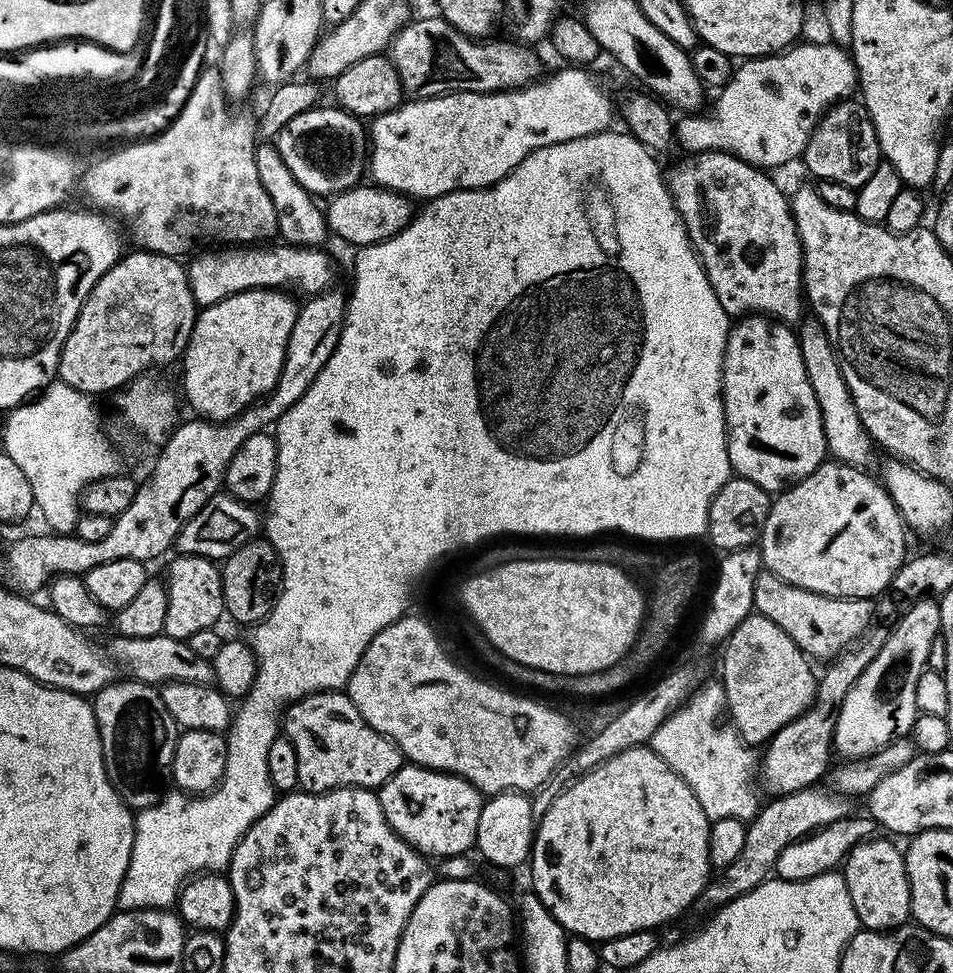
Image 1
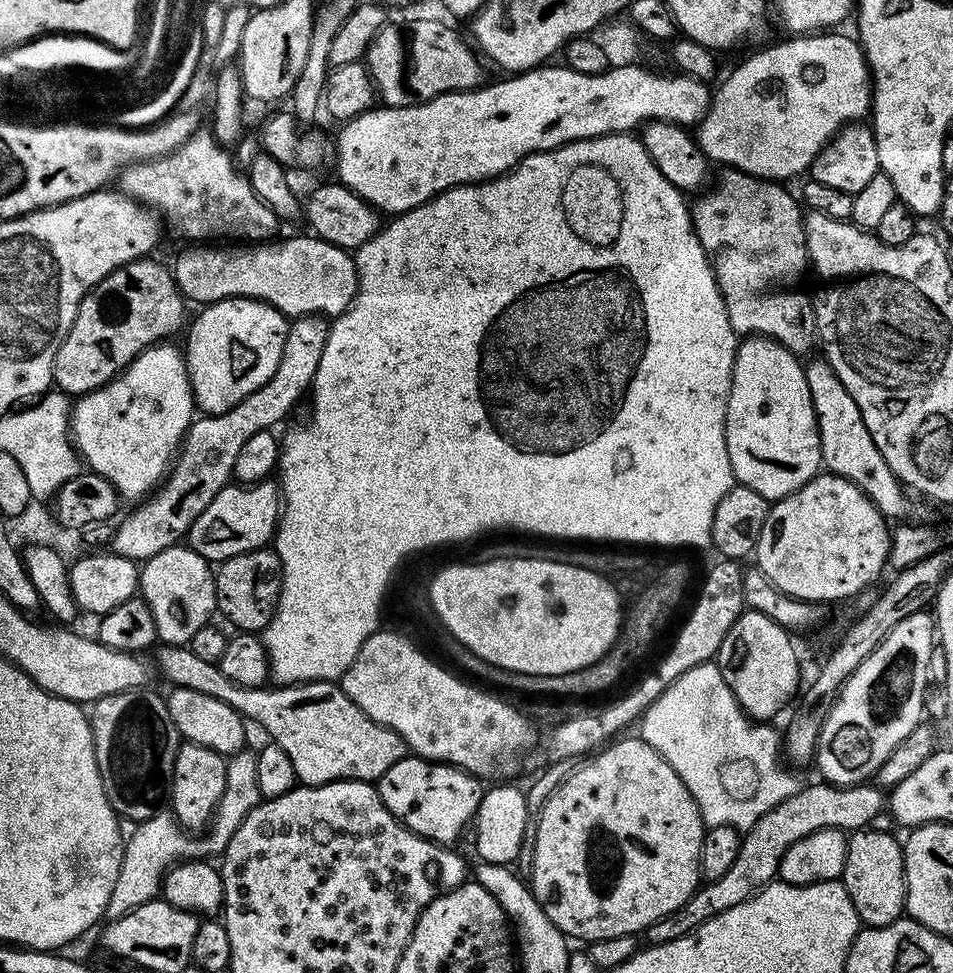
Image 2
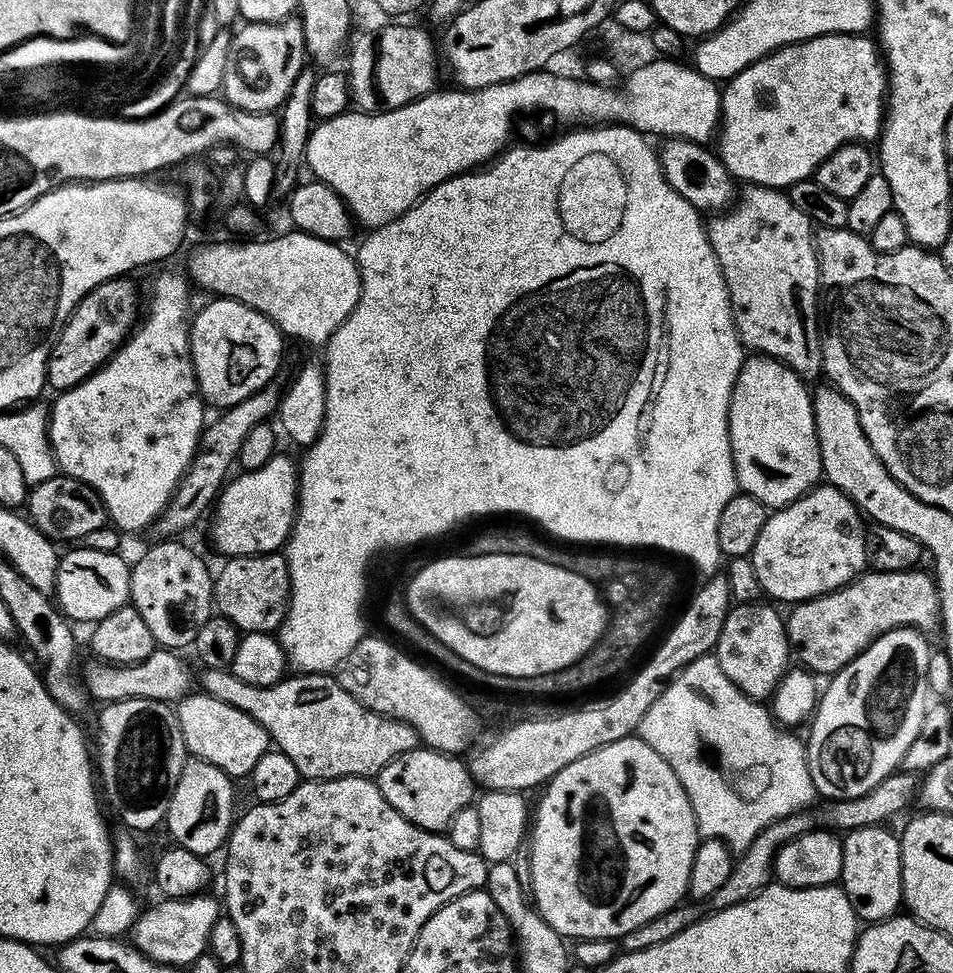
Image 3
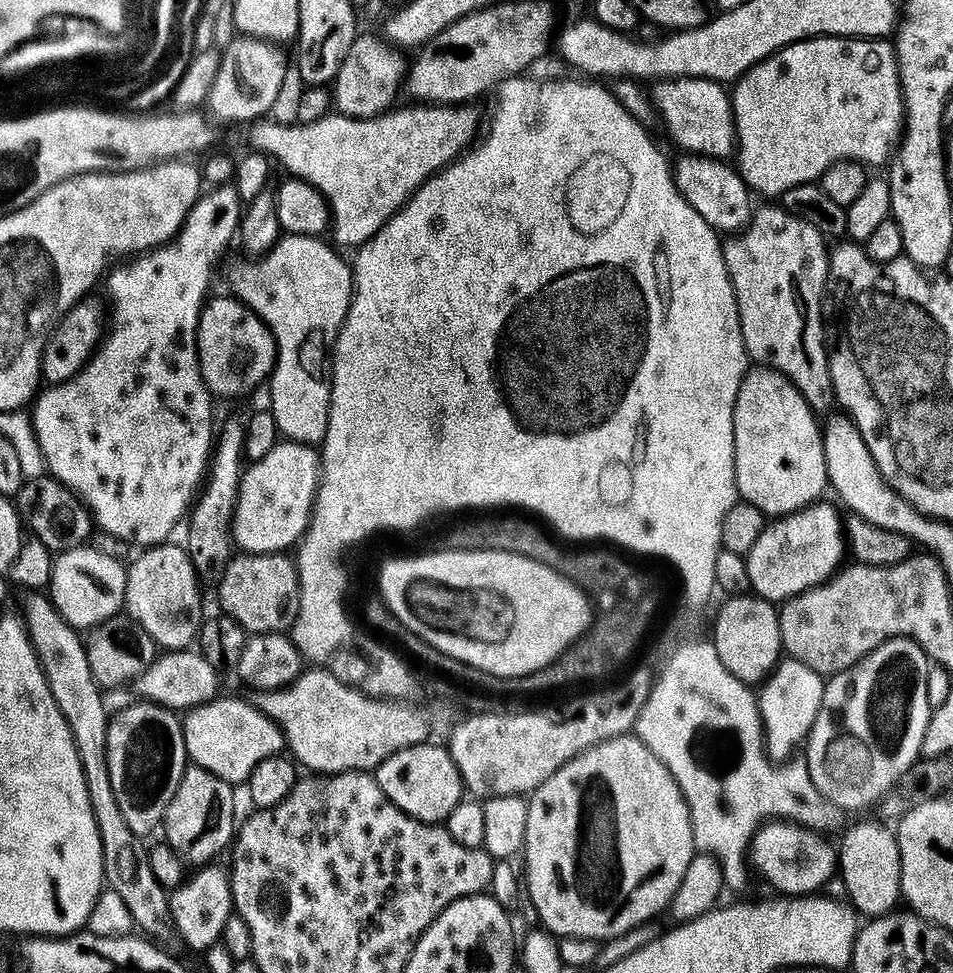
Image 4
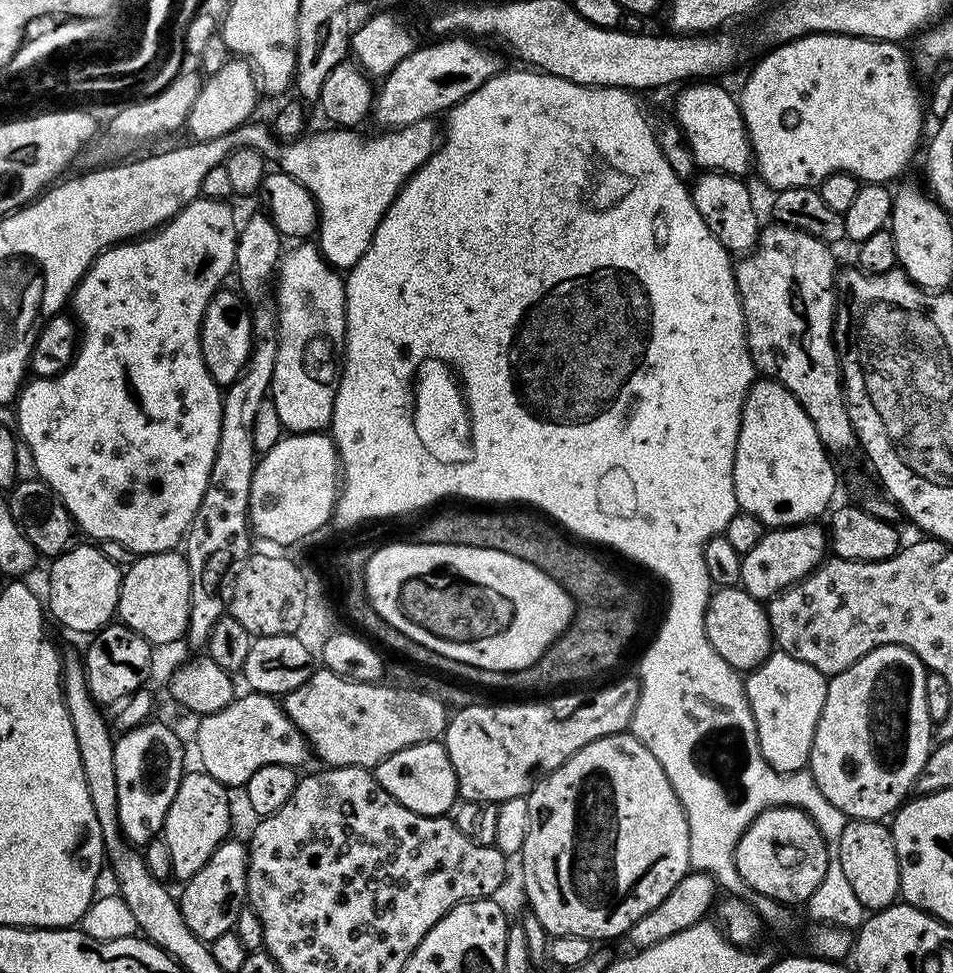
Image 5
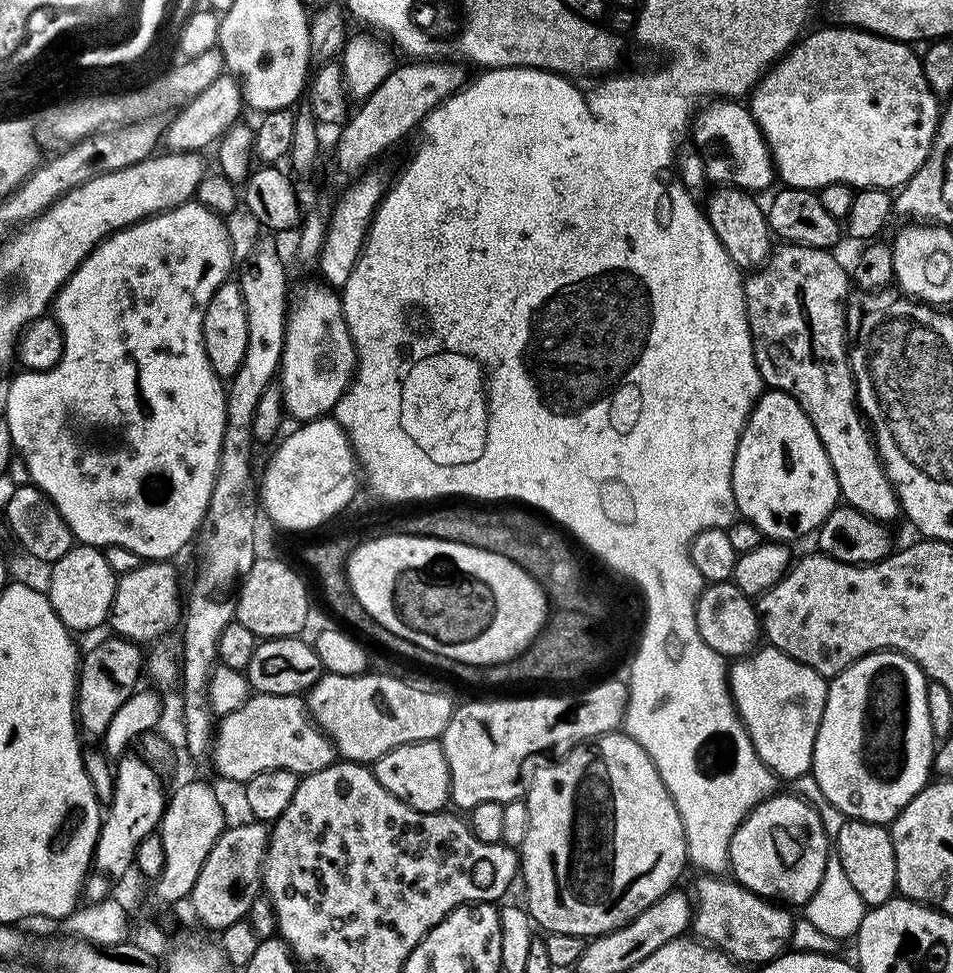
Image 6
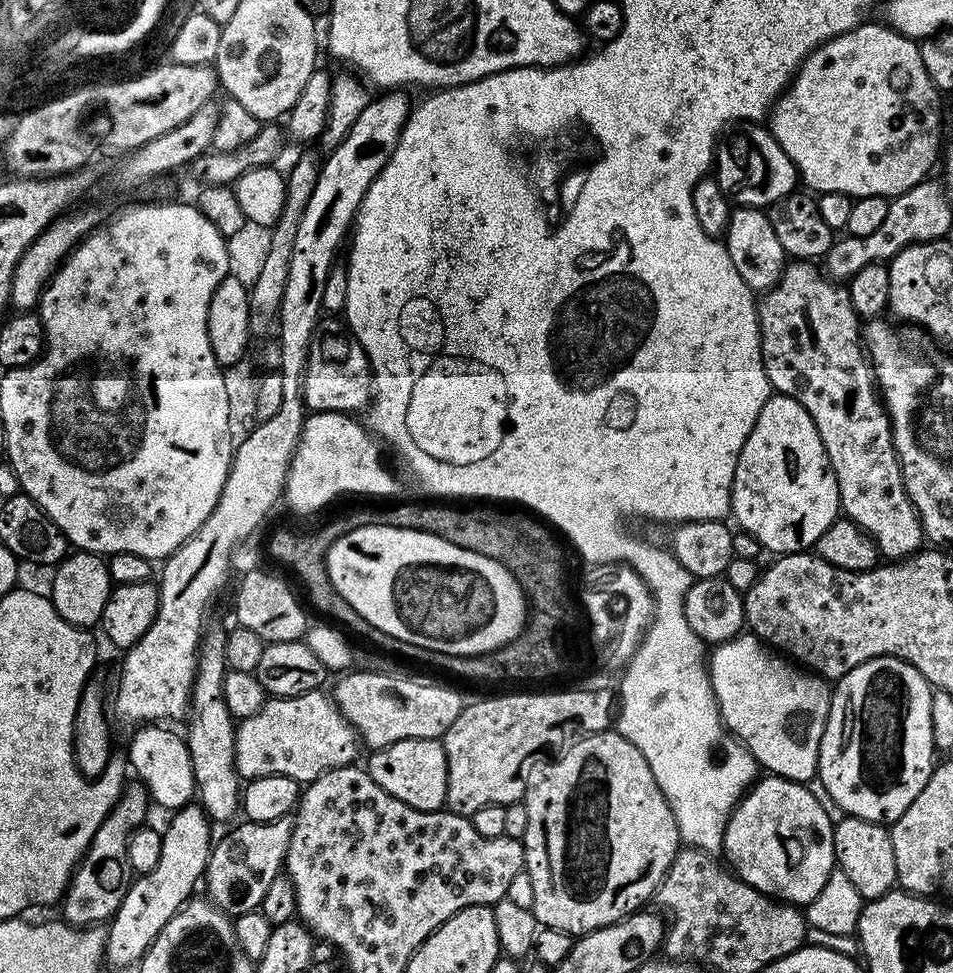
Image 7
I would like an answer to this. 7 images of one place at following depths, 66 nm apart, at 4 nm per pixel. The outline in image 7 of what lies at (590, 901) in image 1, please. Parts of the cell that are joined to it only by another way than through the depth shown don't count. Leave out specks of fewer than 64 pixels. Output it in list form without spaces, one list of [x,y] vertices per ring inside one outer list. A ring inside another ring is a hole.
[[[609,730],[581,735],[575,742],[569,743],[557,756],[560,756],[557,760],[552,760],[549,764],[540,764],[537,768],[529,767],[526,772],[526,783],[522,797],[522,803],[526,806],[526,834],[522,841],[524,867],[526,880],[528,876],[528,884],[532,887],[530,907],[536,916],[537,925],[562,930],[571,934],[573,938],[579,938],[585,932],[593,932],[602,926],[616,924],[622,918],[632,915],[633,912],[641,911],[647,905],[644,903],[655,897],[660,883],[664,881],[664,876],[670,870],[677,852],[682,847],[682,841],[678,822],[658,786],[658,782],[654,782],[654,774],[650,774],[650,766],[646,762],[646,758],[642,758],[638,746],[631,744],[625,736],[620,735],[619,731]]]

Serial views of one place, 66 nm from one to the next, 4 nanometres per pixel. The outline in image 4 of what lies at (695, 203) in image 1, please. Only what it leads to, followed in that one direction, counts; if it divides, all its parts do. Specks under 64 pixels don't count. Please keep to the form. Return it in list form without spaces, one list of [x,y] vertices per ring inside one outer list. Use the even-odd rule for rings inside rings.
[[[779,203],[765,204],[768,204],[765,208],[757,207],[753,211],[751,222],[742,232],[729,235],[722,244],[726,270],[738,306],[742,342],[753,365],[781,372],[803,394],[813,412],[824,414],[829,411],[827,408],[833,407],[834,404],[824,309],[830,248],[829,245],[824,245],[827,244],[825,236],[814,230],[810,222],[802,222],[794,214],[780,207]]]

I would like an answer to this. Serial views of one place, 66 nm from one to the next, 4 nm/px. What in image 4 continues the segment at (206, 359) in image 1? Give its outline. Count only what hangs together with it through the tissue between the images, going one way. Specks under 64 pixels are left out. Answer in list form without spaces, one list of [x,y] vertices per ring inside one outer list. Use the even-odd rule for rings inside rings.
[[[225,294],[217,300],[209,299],[200,311],[200,321],[196,331],[196,352],[200,355],[200,373],[204,384],[213,397],[240,396],[251,388],[256,388],[271,377],[272,367],[276,365],[276,343],[268,325],[255,316],[245,304],[231,295]]]

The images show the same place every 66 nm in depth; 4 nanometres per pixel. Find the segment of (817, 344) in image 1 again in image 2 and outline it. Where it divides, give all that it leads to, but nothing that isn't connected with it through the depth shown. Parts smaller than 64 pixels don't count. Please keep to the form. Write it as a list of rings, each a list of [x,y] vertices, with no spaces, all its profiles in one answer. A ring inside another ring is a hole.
[[[823,358],[807,361],[804,373],[806,386],[810,386],[810,398],[814,402],[823,467],[835,476],[854,482],[854,486],[864,491],[870,502],[874,502],[876,509],[889,521],[900,522],[911,517],[908,516],[912,512],[912,504],[908,501],[909,493],[905,485],[896,479],[890,466],[886,466],[886,458],[882,458],[878,446],[874,446],[874,438],[870,438],[870,430],[866,430],[866,422],[862,422],[862,410],[858,410],[858,402],[850,398],[850,390],[842,386],[842,378],[834,374],[834,370]]]

